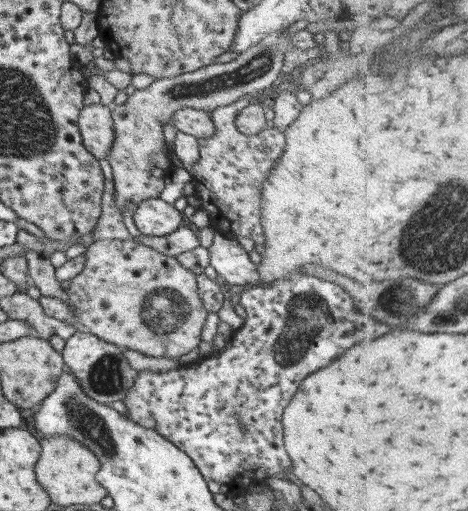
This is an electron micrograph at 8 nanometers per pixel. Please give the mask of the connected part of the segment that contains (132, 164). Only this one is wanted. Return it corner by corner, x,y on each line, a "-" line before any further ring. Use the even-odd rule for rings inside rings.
284,28
268,33
258,43
238,53
230,62
212,62
198,70
186,72
175,77
154,79
144,89
136,89
127,96
123,104
114,105
110,116
113,122
113,140
105,160
110,165
110,186
114,187
114,208
118,214
129,204
138,205
148,198
157,198
164,187
164,176
168,168
169,148
163,140
161,125
172,122
172,113
184,107
202,108
206,112
236,101
244,93
256,93
265,96
271,92
271,84
278,77
283,66
284,52
291,46
288,30
-
124,170
130,176
130,182
124,186

